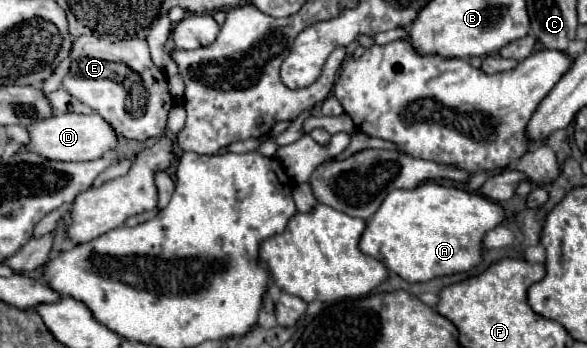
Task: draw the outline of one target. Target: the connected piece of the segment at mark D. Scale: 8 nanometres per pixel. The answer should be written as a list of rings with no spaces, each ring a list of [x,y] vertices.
[[[59,113],[51,119],[43,119],[27,127],[31,141],[25,145],[27,151],[39,153],[53,161],[93,161],[103,153],[111,151],[117,145],[117,133],[101,115],[75,115],[75,113]]]

